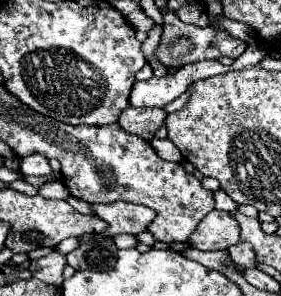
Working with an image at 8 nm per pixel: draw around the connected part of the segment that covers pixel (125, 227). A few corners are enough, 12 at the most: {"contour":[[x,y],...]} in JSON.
{"contour":[[94,203],[108,237],[138,235],[154,219],[150,207]]}

